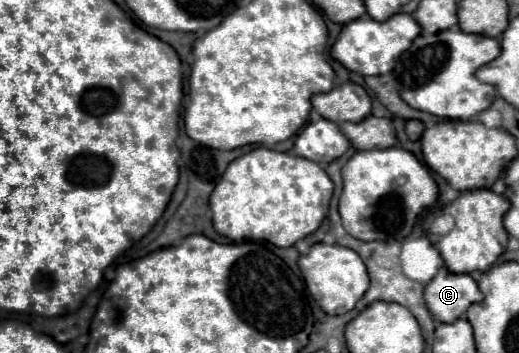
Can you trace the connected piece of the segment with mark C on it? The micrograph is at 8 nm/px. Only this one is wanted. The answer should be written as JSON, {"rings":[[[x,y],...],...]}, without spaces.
{"rings":[[[445,267],[439,269],[435,279],[425,287],[425,303],[433,319],[441,323],[453,323],[459,319],[471,303],[483,301],[483,293],[477,283],[465,273],[447,273]]]}

